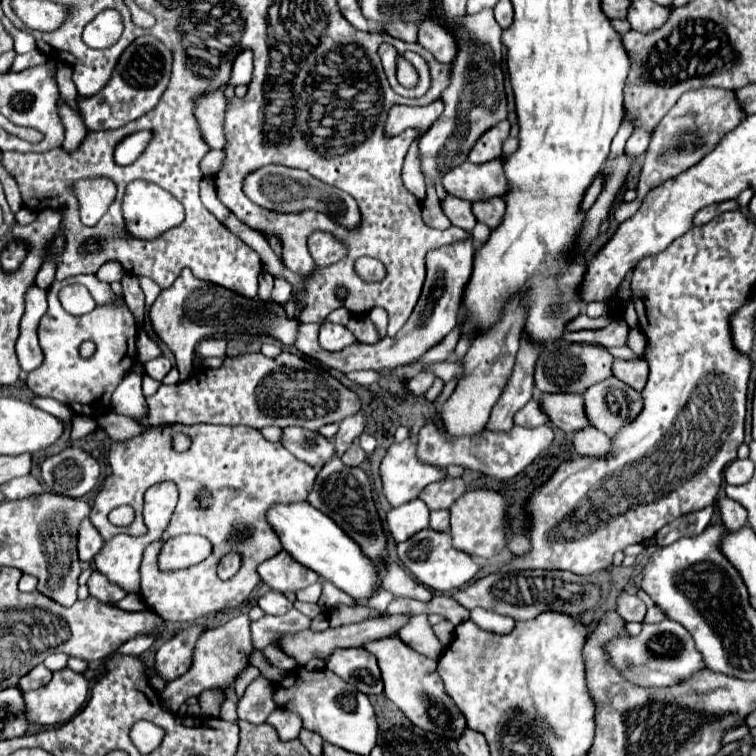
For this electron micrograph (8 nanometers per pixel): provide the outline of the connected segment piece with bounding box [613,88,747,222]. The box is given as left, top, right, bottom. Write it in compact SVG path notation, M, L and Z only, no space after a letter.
M701 88L701 90L691 90L685 92L679 102L663 116L659 122L657 130L653 132L653 138L649 142L647 154L645 154L645 164L641 170L641 178L637 184L637 200L633 202L621 202L615 210L613 216L617 222L623 222L635 214L639 208L639 202L651 190L651 186L657 186L659 182L665 182L667 178L673 178L691 166L695 166L701 158L705 158L717 144L719 140L729 134L739 122L745 118L745 110L741 108L737 96L733 90L721 90L721 88Z

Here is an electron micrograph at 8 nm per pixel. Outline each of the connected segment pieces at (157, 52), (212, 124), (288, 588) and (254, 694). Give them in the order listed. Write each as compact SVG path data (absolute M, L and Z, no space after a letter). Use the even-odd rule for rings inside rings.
M155 36L137 38L119 58L119 66L103 92L91 98L79 98L79 110L87 130L115 130L137 120L157 106L171 78L173 56L169 48Z
M217 90L217 92L211 92L211 94L203 94L203 98L199 98L197 102L197 110L195 114L201 116L203 120L199 122L199 126L203 128L203 138L209 142L209 146L213 150L221 150L225 148L227 144L227 138L225 138L225 106L227 106L227 100L223 96L223 90Z
M285 550L259 564L257 572L263 582L277 592L297 592L319 580L317 572L295 562Z
M259 674L245 690L245 696L237 704L239 720L247 720L253 724L263 724L271 712L277 710L277 704L273 702L273 690L275 684L267 680L263 674Z

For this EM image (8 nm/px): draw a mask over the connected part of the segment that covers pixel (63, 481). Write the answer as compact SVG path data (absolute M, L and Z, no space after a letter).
M75 446L45 458L41 464L47 490L71 498L81 498L91 492L99 480L99 472L99 462L89 452Z

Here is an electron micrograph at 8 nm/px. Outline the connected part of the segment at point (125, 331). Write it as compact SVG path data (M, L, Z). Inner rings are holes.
M79 274L63 282L53 282L47 298L49 298L49 308L39 324L39 344L43 348L45 360L37 370L29 372L27 386L39 396L47 396L63 402L75 414L97 418L99 414L105 414L111 410L111 394L115 392L117 384L123 380L125 370L131 368L135 362L137 324L133 320L133 314L129 312L127 306L119 308L111 304L113 294L109 284L99 282L91 274ZM69 284L83 284L97 304L95 310L81 316L73 316L65 312L59 302L59 292L63 286L69 286ZM85 340L91 340L97 344L97 352L87 360L79 356L79 346Z

